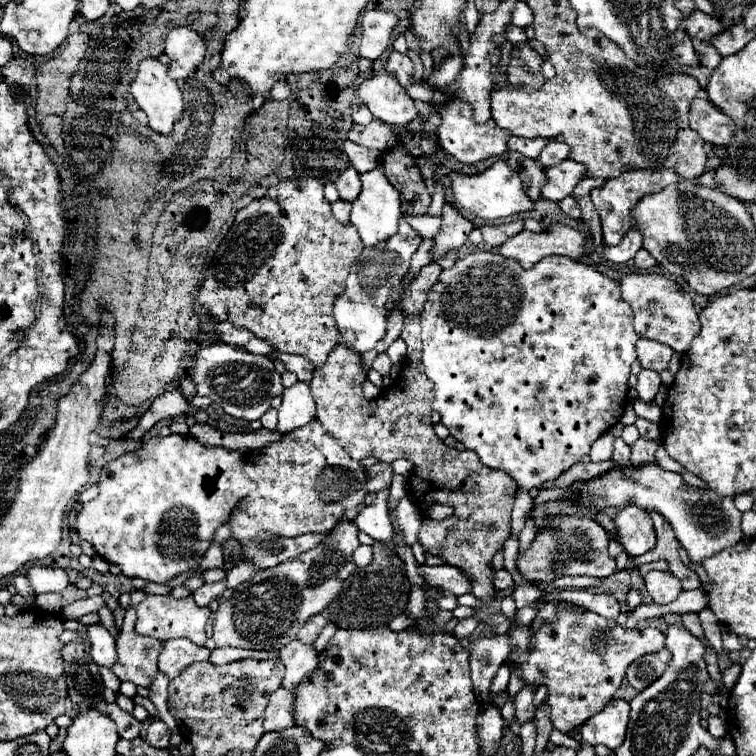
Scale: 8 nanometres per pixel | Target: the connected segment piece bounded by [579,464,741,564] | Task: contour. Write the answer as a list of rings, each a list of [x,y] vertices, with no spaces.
[[[649,464],[645,468],[629,468],[629,466],[617,468],[617,472],[609,472],[609,476],[593,478],[585,482],[585,486],[587,490],[581,490],[579,494],[581,494],[581,504],[587,508],[593,508],[593,504],[597,508],[603,506],[621,508],[625,504],[637,504],[645,510],[653,508],[661,512],[665,520],[673,526],[677,540],[689,552],[689,558],[695,564],[701,564],[705,558],[741,540],[741,528],[739,528],[741,512],[735,508],[733,498],[725,498],[723,502],[717,502],[711,492],[687,486],[679,474],[661,470],[655,464]]]

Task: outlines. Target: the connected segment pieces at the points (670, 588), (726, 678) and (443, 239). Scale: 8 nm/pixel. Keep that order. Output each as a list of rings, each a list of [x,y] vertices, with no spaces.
[[[647,572],[643,580],[655,604],[669,604],[681,592],[681,582],[669,572]]]
[[[731,664],[727,670],[723,670],[723,684],[727,690],[733,688],[739,674],[741,674],[741,664]]]
[[[445,204],[443,206],[443,224],[441,230],[435,238],[435,248],[433,248],[433,258],[445,256],[449,250],[459,250],[467,242],[467,234],[473,230],[473,224],[463,218],[455,206]]]

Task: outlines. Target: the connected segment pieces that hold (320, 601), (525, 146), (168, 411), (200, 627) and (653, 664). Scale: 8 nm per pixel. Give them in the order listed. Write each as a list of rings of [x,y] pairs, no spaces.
[[[341,518],[335,528],[315,548],[297,558],[289,558],[269,570],[259,570],[253,578],[233,590],[233,598],[215,612],[213,640],[217,646],[239,646],[249,650],[279,650],[295,640],[309,616],[323,612],[341,590],[343,580],[357,570],[353,552],[359,546],[357,526]]]
[[[511,136],[507,140],[507,146],[509,150],[517,150],[521,152],[523,156],[529,156],[529,158],[537,158],[539,152],[543,150],[545,146],[545,138],[533,138],[533,140],[527,140],[527,138],[517,138],[517,136]]]
[[[171,390],[171,392],[163,392],[161,396],[157,396],[153,400],[153,404],[149,406],[149,410],[141,416],[139,424],[127,434],[129,440],[141,440],[157,422],[165,420],[165,418],[175,418],[175,416],[187,416],[189,404],[185,400],[185,396],[179,390]]]
[[[145,596],[143,602],[137,606],[137,622],[135,632],[141,636],[153,636],[157,640],[171,640],[171,638],[189,638],[193,644],[203,646],[205,624],[211,616],[209,608],[199,608],[191,596],[187,598],[173,598],[173,596]]]
[[[661,648],[659,652],[653,654],[645,654],[641,658],[637,658],[629,668],[627,668],[627,682],[635,688],[635,690],[645,690],[651,682],[655,682],[661,672],[665,672],[669,664],[669,650]]]

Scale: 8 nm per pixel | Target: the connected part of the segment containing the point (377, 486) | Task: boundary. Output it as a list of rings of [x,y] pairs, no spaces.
[[[377,462],[369,468],[365,468],[365,474],[367,474],[367,490],[369,492],[379,492],[379,490],[391,486],[391,480],[393,480],[391,464]]]

